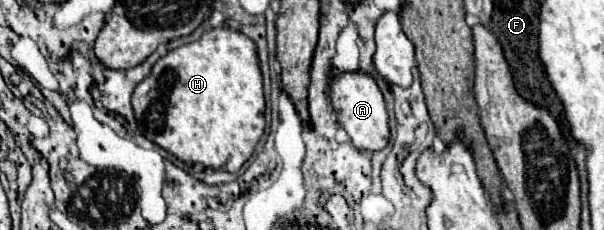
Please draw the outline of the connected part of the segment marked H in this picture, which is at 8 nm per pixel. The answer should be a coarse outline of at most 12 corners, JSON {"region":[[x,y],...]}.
{"region":[[222,27],[136,85],[140,133],[240,171],[264,133],[254,41]]}

